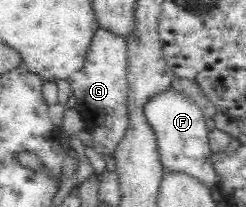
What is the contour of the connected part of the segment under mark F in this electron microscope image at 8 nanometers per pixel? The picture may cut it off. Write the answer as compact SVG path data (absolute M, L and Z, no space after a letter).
M174 87L166 89L164 93L158 93L151 97L150 101L144 105L144 114L146 121L155 133L157 148L160 155L160 161L166 171L184 172L188 176L195 177L203 183L209 190L219 190L218 172L215 171L211 162L213 152L209 148L209 130L206 126L206 118L202 108L192 100L193 98L184 91L177 91Z

